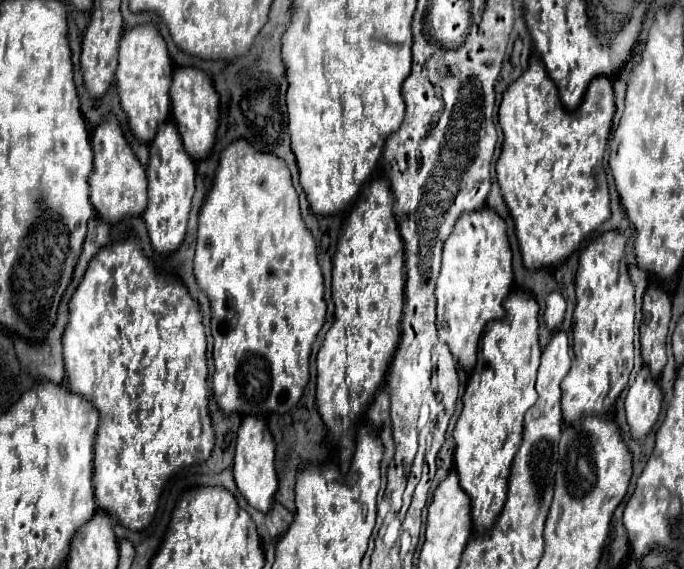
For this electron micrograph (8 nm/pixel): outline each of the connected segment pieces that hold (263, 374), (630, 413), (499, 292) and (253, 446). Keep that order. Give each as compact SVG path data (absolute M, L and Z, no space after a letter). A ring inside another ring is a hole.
M245 140L231 142L221 154L213 188L199 212L195 248L195 278L211 302L215 338L211 392L223 414L285 414L301 400L309 380L311 346L325 324L327 308L315 250L315 240L299 212L287 164L273 154L255 150Z
M647 366L641 368L633 386L627 392L625 412L631 436L637 442L643 442L655 426L661 412L661 388L657 382L653 382L653 376L647 370Z
M491 208L465 212L445 242L441 272L437 278L437 328L439 338L449 346L461 368L473 370L477 364L479 338L491 320L505 316L503 300L513 288L511 248L507 226Z
M247 416L237 432L237 450L233 462L233 474L239 492L247 498L247 502L261 510L269 512L273 506L273 496L277 492L277 472L275 472L275 442L263 418Z

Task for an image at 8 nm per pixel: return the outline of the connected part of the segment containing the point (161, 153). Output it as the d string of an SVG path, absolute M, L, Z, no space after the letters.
M165 122L159 126L157 136L149 144L149 166L147 166L147 180L149 180L149 202L143 214L147 224L149 240L155 252L171 254L175 252L187 232L191 200L195 192L195 162L183 148L181 136L173 122Z

